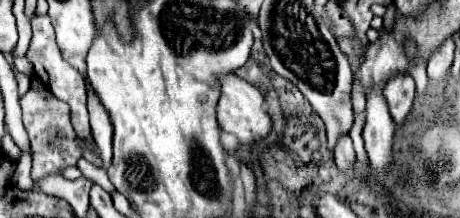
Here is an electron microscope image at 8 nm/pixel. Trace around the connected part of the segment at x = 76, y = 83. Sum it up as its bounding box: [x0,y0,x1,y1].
[26,16,98,154]

